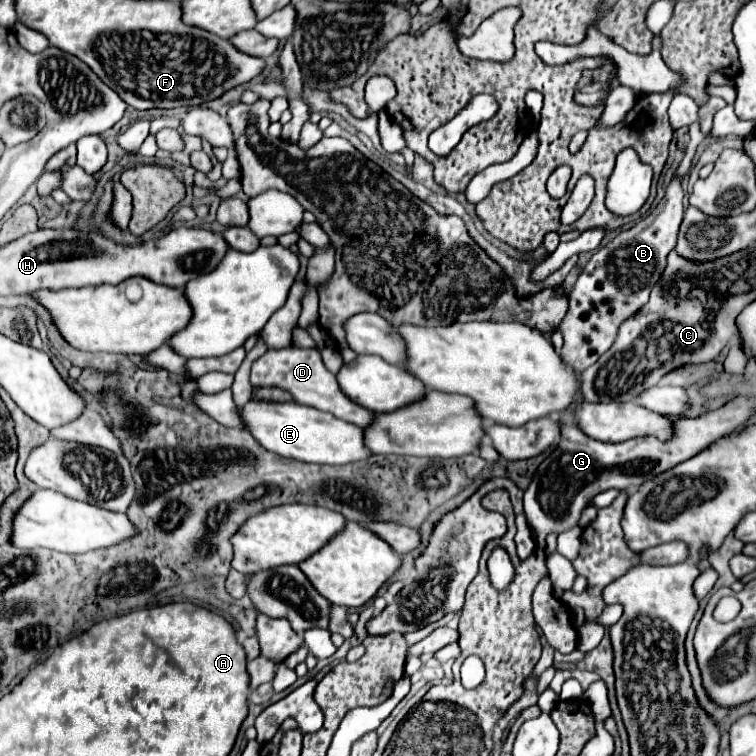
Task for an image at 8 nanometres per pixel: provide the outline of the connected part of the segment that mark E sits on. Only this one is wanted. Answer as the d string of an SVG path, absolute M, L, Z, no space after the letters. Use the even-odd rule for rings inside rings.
M249 399L243 407L237 407L237 415L243 429L253 435L261 447L281 457L291 457L305 463L319 465L341 465L367 459L371 453L363 445L363 429L345 423L329 413L321 413L313 407L299 403L275 403L265 399Z

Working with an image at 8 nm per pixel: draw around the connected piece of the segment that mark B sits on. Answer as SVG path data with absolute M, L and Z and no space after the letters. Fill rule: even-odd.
M673 179L665 197L651 211L651 215L621 231L605 247L597 249L583 267L569 293L567 315L559 323L559 331L565 341L561 347L561 359L577 375L591 367L613 345L621 323L649 301L651 289L657 285L663 269L667 267L667 255L675 249L681 221L683 189L681 181Z

